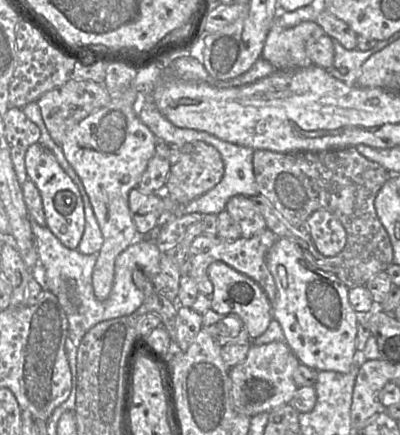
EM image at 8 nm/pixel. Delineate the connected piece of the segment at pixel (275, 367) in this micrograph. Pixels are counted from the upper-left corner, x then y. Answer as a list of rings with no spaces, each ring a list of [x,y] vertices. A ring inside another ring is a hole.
[[[276,341],[250,346],[244,361],[229,370],[232,408],[238,413],[252,417],[289,404],[298,389],[293,375],[300,364],[285,342]]]

